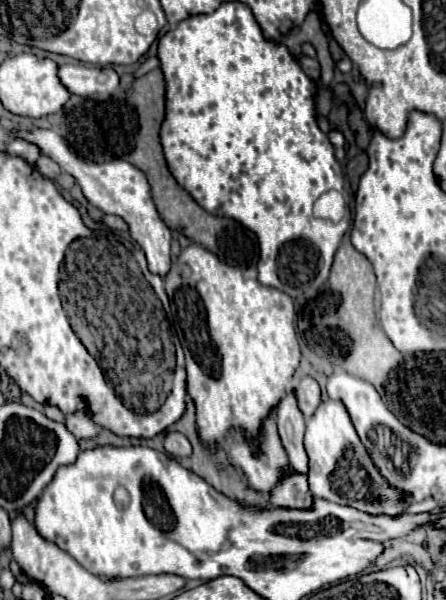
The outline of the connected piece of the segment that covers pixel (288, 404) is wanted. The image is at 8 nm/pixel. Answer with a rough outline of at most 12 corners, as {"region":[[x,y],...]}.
{"region":[[293,394],[279,402],[277,426],[291,468],[309,472],[305,418]]}

